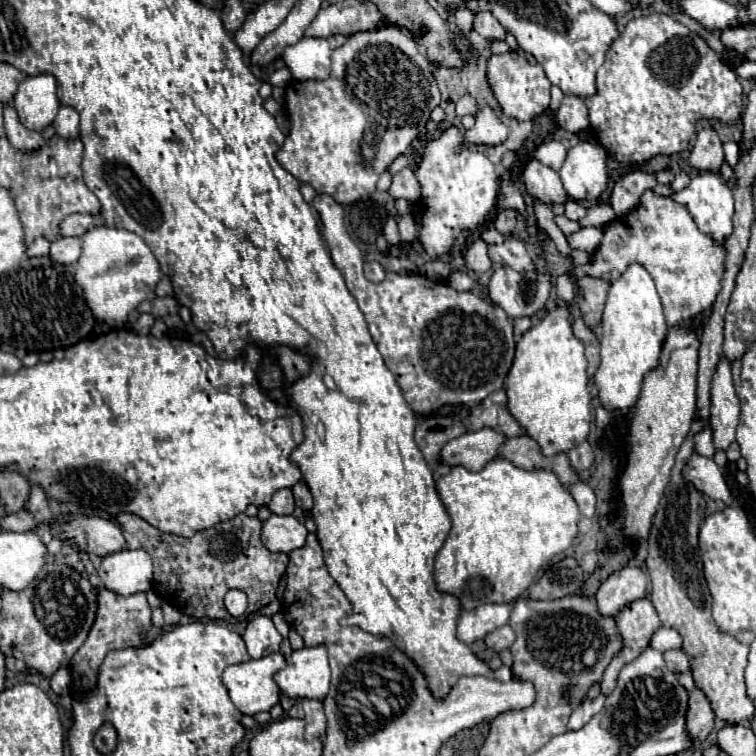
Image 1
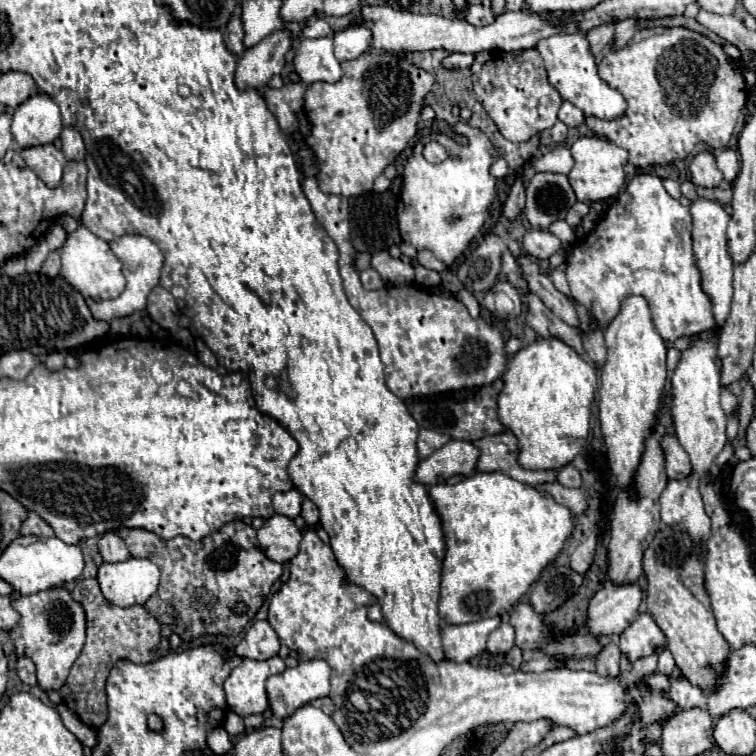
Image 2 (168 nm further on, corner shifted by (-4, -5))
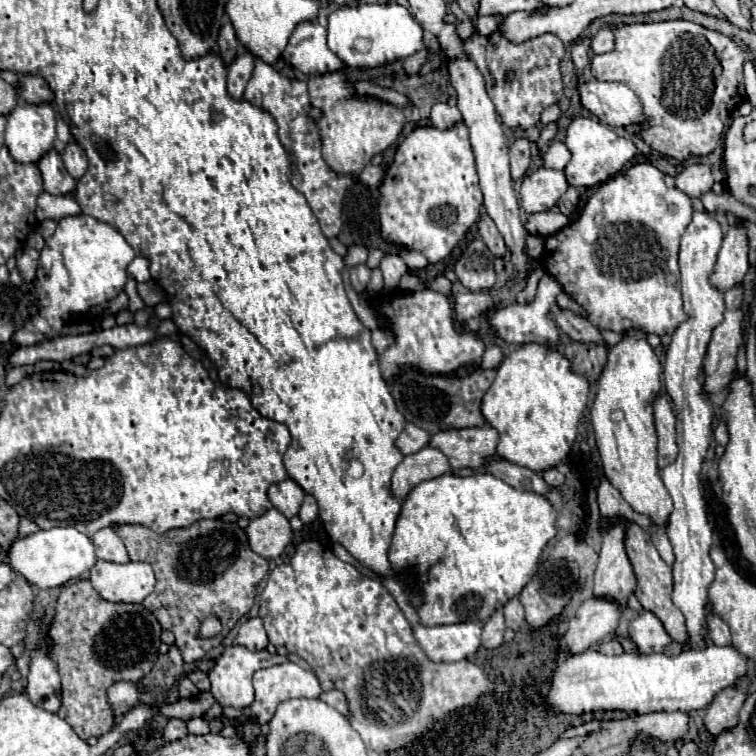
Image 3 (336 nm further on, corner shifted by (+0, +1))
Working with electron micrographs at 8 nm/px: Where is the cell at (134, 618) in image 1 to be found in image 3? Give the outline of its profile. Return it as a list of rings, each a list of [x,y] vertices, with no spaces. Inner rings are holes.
[[[82,578],[72,584],[66,584],[60,592],[60,598],[56,602],[56,614],[50,628],[50,638],[56,642],[52,648],[52,658],[58,664],[58,672],[62,678],[62,706],[58,710],[58,716],[66,720],[72,730],[80,738],[90,736],[102,736],[114,728],[114,714],[110,704],[106,702],[106,688],[118,680],[130,680],[138,682],[142,680],[150,670],[152,664],[158,658],[158,646],[160,646],[160,632],[162,626],[154,618],[150,610],[146,610],[142,604],[114,604],[104,598],[92,588],[90,580]]]

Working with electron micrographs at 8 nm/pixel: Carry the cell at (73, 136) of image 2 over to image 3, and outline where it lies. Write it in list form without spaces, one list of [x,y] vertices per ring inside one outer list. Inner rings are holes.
[[[68,142],[68,146],[62,152],[62,160],[64,160],[64,166],[66,166],[68,174],[74,180],[78,180],[86,172],[86,168],[88,168],[86,154],[84,154],[84,150],[76,142]]]

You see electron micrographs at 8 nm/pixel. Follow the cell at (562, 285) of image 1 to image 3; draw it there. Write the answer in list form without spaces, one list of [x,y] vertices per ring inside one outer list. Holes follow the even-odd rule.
[[[636,164],[604,182],[576,222],[548,236],[542,264],[588,312],[594,326],[612,332],[642,328],[648,334],[672,334],[688,318],[680,292],[678,246],[690,220],[690,198],[678,188],[666,188],[656,166]],[[598,214],[602,222],[596,224]],[[562,268],[568,268],[568,274],[562,274]]]

